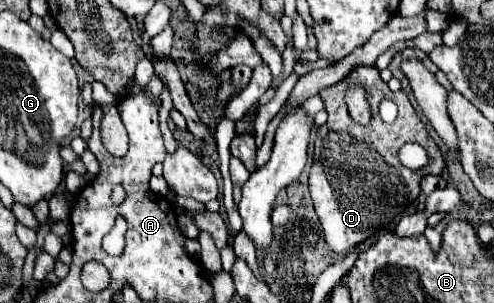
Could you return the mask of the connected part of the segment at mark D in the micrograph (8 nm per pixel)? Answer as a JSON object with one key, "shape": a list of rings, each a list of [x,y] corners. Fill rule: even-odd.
{"shape":[[[358,66],[352,70],[350,78],[368,90],[368,102],[372,106],[372,122],[368,126],[358,126],[346,114],[346,82],[338,82],[320,92],[324,100],[324,110],[328,112],[328,122],[318,128],[314,140],[314,162],[310,168],[308,188],[316,208],[316,214],[326,232],[326,242],[336,254],[348,254],[354,246],[374,236],[380,230],[390,228],[390,224],[406,212],[402,206],[412,206],[420,196],[420,180],[426,174],[440,174],[446,168],[444,156],[438,144],[432,140],[416,110],[412,108],[406,92],[392,92],[386,82],[382,82],[374,66]],[[382,98],[390,98],[398,104],[398,118],[392,124],[382,122],[378,116],[378,104]],[[408,140],[424,140],[430,162],[422,170],[408,170],[396,158],[402,144]]]}

